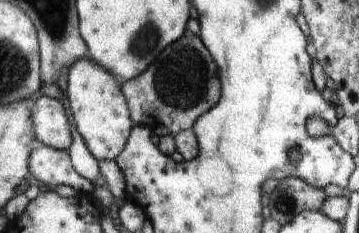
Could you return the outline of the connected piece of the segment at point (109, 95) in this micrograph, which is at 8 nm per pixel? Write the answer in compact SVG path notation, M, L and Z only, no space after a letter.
M89 57L80 58L70 66L67 90L76 128L90 154L100 160L115 160L126 148L133 129L128 104L121 90L121 81Z

